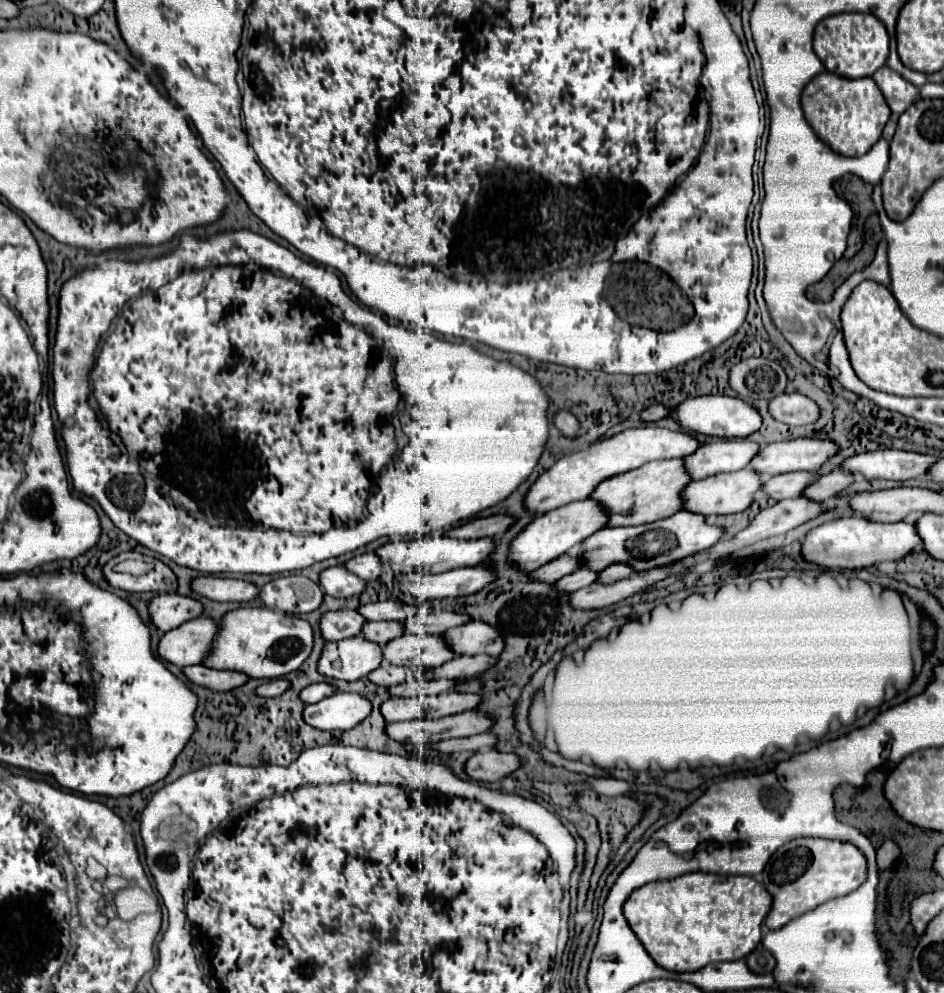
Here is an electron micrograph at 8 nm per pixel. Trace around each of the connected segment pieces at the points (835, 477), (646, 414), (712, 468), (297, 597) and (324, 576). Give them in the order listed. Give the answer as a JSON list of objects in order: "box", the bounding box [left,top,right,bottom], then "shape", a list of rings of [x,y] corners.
[{"box":[804,470,854,502],"shape":[[[834,470],[826,476],[820,476],[816,482],[812,482],[804,496],[818,500],[818,502],[828,502],[830,498],[834,498],[838,492],[846,490],[850,484],[854,482],[854,474],[852,472],[844,472],[844,470]]]},{"box":[642,404,672,422],"shape":[[[652,404],[650,408],[646,408],[642,412],[642,420],[646,420],[646,422],[658,422],[658,420],[666,418],[668,414],[672,414],[672,410],[666,408],[664,404]]]},{"box":[686,438,760,480],"shape":[[[718,438],[702,444],[692,456],[686,456],[686,468],[694,480],[708,478],[720,472],[746,468],[760,452],[760,444],[748,438]]]},{"box":[260,574,324,614],"shape":[[[290,574],[262,586],[260,600],[266,604],[266,608],[272,610],[280,610],[286,614],[306,614],[322,606],[324,592],[310,578]]]},{"box":[320,566,366,598],"shape":[[[344,566],[328,568],[320,572],[320,586],[328,596],[334,598],[354,598],[360,596],[366,588],[366,582],[360,580],[356,574],[346,570]]]}]

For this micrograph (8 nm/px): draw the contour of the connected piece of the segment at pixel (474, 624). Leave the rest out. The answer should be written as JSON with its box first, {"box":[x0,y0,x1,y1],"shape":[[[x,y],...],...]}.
{"box":[444,620,504,656],"shape":[[[472,620],[464,626],[450,628],[444,634],[446,642],[454,652],[460,656],[474,656],[474,654],[490,654],[500,656],[500,650],[504,650],[504,638],[492,630],[486,622]]]}

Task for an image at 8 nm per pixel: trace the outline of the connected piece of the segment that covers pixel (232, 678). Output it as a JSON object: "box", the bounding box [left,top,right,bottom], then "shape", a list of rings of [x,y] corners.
{"box":[184,664,248,692],"shape":[[[198,664],[198,666],[188,666],[184,668],[184,674],[194,682],[194,684],[200,684],[200,686],[206,686],[206,688],[212,688],[212,690],[222,690],[222,692],[228,692],[228,690],[234,690],[242,684],[248,682],[248,676],[242,674],[242,672],[226,672],[226,670],[212,670],[204,664]]]}

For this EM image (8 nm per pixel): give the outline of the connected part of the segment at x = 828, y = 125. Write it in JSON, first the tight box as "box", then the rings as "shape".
{"box":[802,72,890,156],"shape":[[[830,72],[814,76],[802,90],[802,110],[814,132],[838,154],[862,156],[882,136],[884,124],[890,118],[888,104],[872,78],[844,78]]]}

